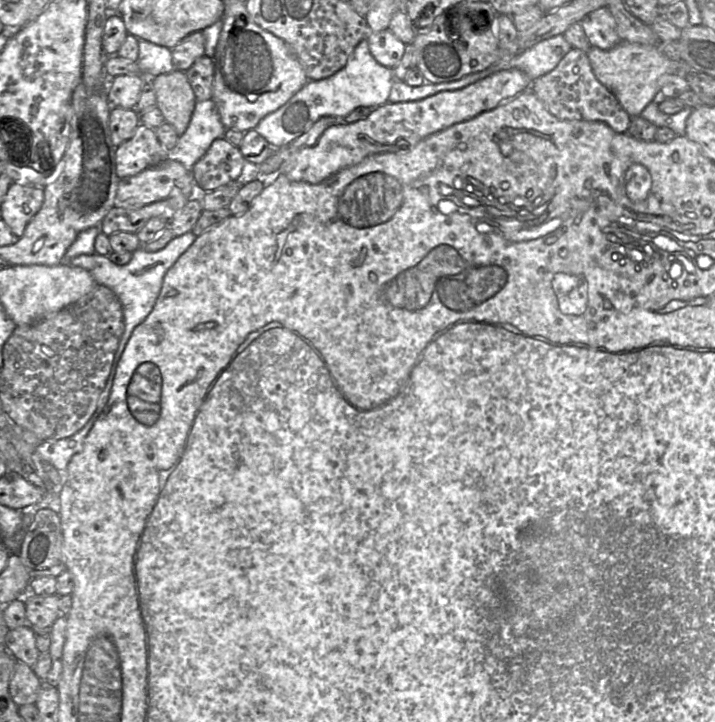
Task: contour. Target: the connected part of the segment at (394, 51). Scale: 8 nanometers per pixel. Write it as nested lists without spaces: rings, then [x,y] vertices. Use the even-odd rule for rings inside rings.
[[[390,29],[369,32],[367,35],[369,50],[381,65],[393,70],[403,57],[406,44],[399,40]]]

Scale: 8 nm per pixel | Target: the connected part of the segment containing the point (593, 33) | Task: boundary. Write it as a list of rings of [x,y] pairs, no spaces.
[[[608,7],[593,10],[583,18],[581,25],[591,46],[609,50],[621,42],[615,18]]]

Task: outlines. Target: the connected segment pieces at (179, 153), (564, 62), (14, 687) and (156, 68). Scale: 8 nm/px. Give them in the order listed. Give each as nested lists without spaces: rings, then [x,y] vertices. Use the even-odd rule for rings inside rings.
[[[212,99],[197,101],[188,127],[176,146],[168,152],[168,159],[178,161],[192,170],[211,144],[224,137],[226,130]]]
[[[572,48],[552,71],[534,80],[530,90],[542,101],[546,109],[560,120],[600,121],[617,133],[626,133],[629,128],[632,117],[623,109],[616,96],[595,77],[587,52],[580,49]]]
[[[16,661],[9,690],[16,705],[35,704],[44,682],[35,674],[33,667]]]
[[[144,39],[138,40],[139,54],[137,64],[142,76],[155,78],[175,69],[171,49],[159,46]]]

